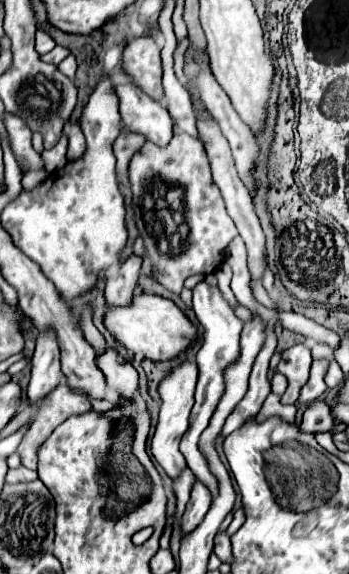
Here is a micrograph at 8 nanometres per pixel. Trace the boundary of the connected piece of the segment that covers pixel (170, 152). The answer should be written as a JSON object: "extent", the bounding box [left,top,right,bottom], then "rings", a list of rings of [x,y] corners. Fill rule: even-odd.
{"extent":[129,133,237,293],"rings":[[[181,133],[181,135],[173,137],[167,147],[159,147],[155,143],[145,143],[133,155],[133,159],[129,163],[129,177],[131,177],[131,187],[133,187],[133,195],[135,195],[133,203],[137,207],[137,213],[135,213],[137,229],[147,247],[147,259],[143,261],[143,273],[149,273],[151,265],[157,265],[159,267],[159,283],[173,293],[181,293],[183,281],[189,275],[213,273],[217,269],[217,265],[223,261],[223,249],[237,235],[237,227],[235,227],[233,219],[227,215],[223,197],[211,179],[209,159],[205,155],[201,141],[197,137]]]}

